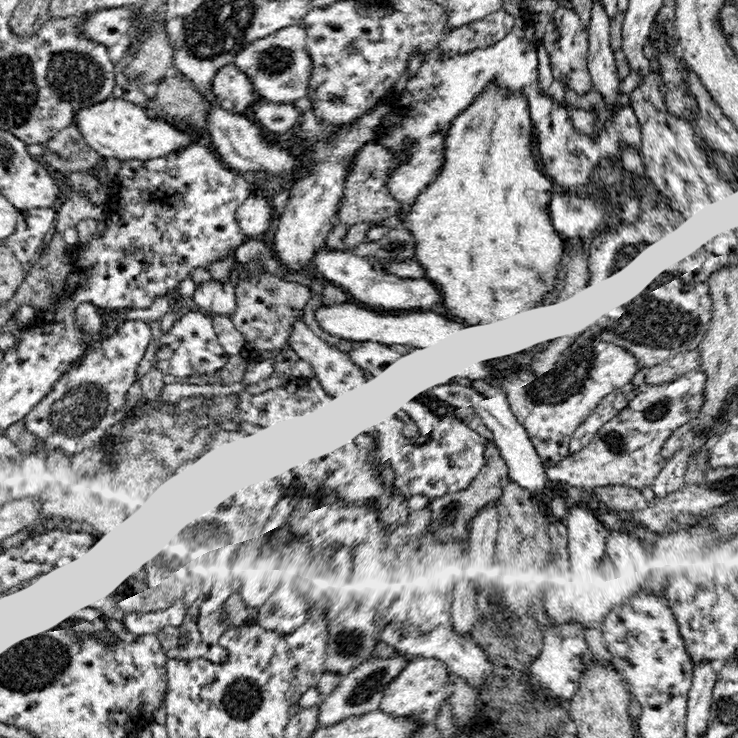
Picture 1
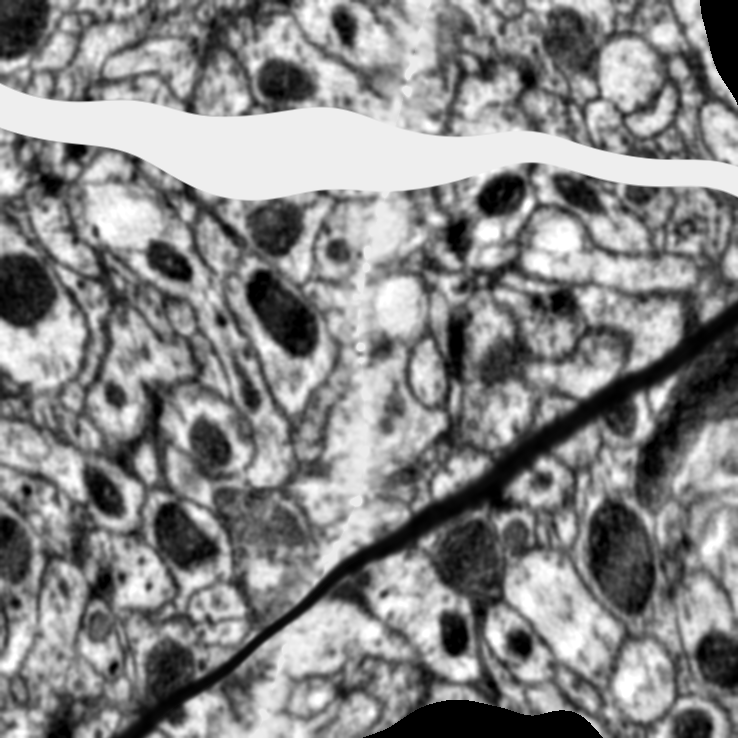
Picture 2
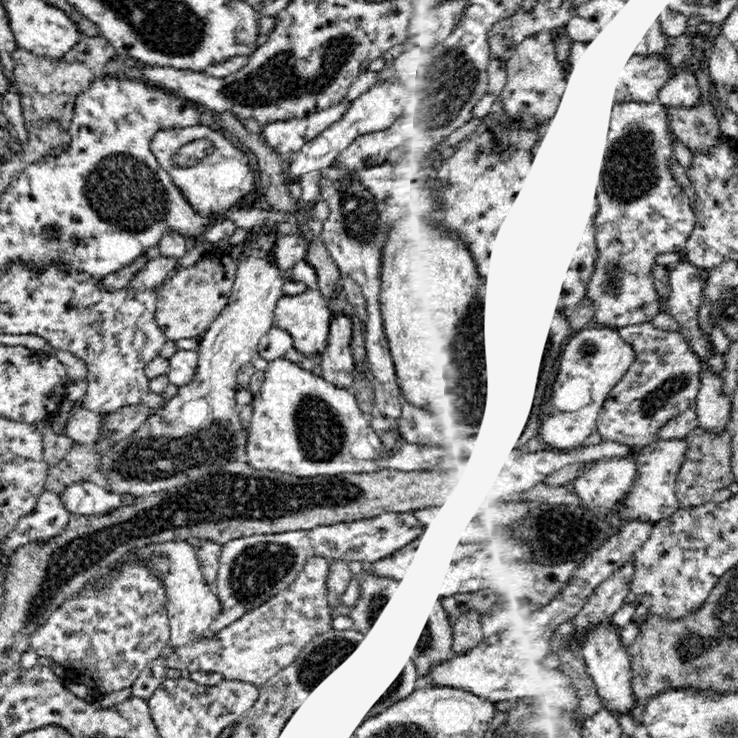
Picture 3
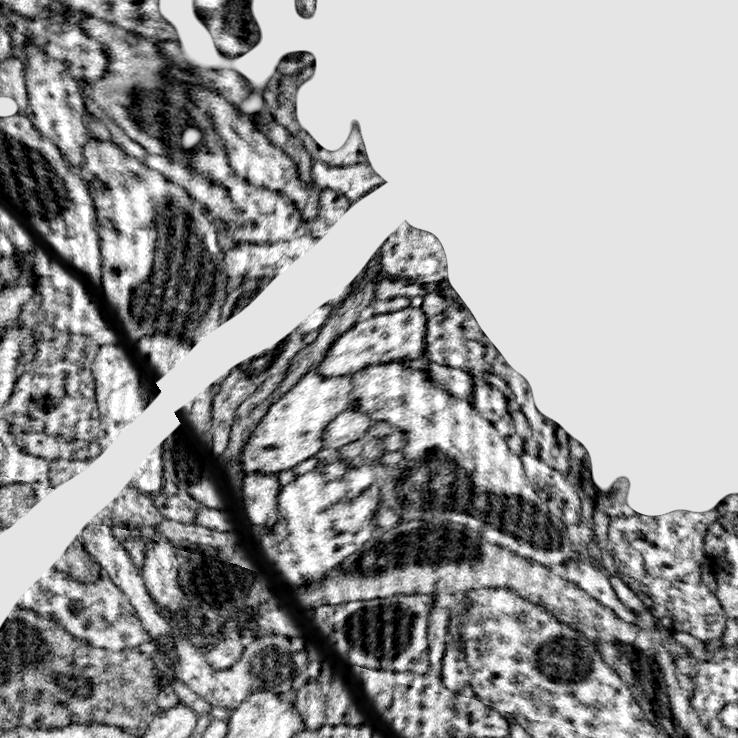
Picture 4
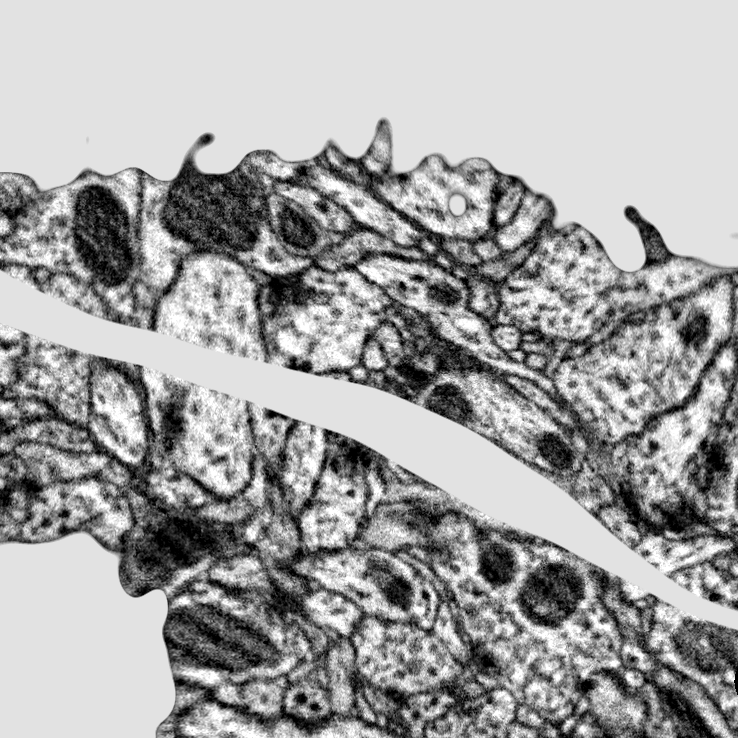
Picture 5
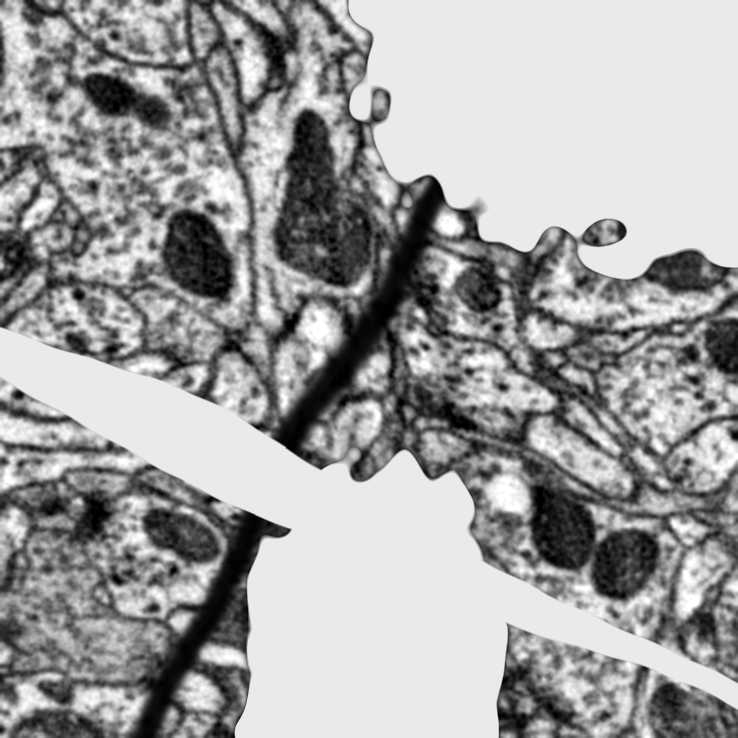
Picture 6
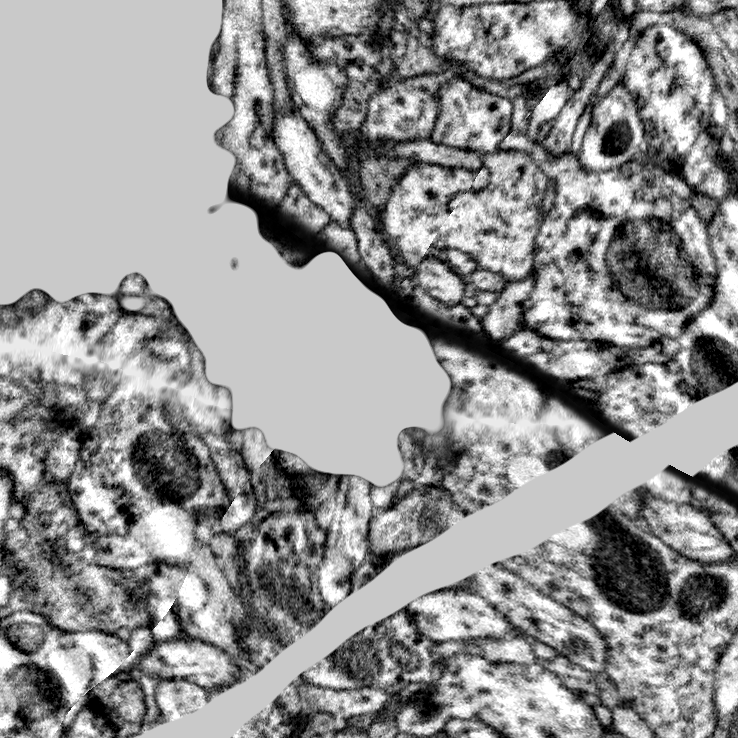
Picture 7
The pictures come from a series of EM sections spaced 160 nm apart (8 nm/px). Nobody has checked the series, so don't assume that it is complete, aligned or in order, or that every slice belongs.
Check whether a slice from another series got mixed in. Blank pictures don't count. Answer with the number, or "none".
2

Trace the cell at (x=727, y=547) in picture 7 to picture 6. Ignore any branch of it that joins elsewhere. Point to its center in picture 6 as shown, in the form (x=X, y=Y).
(x=568, y=450)

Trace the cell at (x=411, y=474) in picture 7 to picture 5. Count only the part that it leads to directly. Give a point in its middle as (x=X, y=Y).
(x=335, y=519)

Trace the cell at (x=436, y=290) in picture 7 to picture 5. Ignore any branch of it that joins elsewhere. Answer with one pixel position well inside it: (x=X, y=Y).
(x=365, y=208)

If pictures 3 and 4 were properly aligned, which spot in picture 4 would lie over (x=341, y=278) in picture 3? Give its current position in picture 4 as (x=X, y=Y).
(x=262, y=390)

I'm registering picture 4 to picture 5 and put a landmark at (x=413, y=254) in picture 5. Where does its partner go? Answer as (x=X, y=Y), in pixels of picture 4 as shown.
(x=393, y=316)

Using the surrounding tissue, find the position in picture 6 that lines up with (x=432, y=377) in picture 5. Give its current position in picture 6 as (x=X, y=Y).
(x=461, y=385)

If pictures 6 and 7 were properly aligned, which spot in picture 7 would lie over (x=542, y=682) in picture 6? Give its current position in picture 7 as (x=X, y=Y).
(x=629, y=696)

